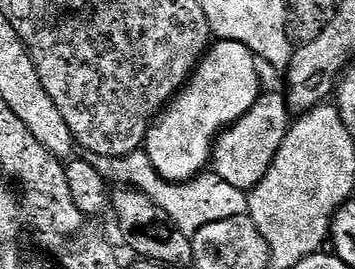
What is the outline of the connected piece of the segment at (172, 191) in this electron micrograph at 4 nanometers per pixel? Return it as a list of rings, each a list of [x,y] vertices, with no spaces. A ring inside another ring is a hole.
[[[138,150],[126,154],[125,157],[111,158],[88,155],[88,162],[100,172],[103,178],[115,184],[127,185],[143,191],[162,211],[169,216],[172,226],[189,239],[197,234],[206,224],[217,223],[218,220],[235,219],[247,214],[248,193],[221,180],[213,172],[204,172],[187,182],[165,181],[153,168],[146,151]],[[115,181],[115,182],[114,182]]]

